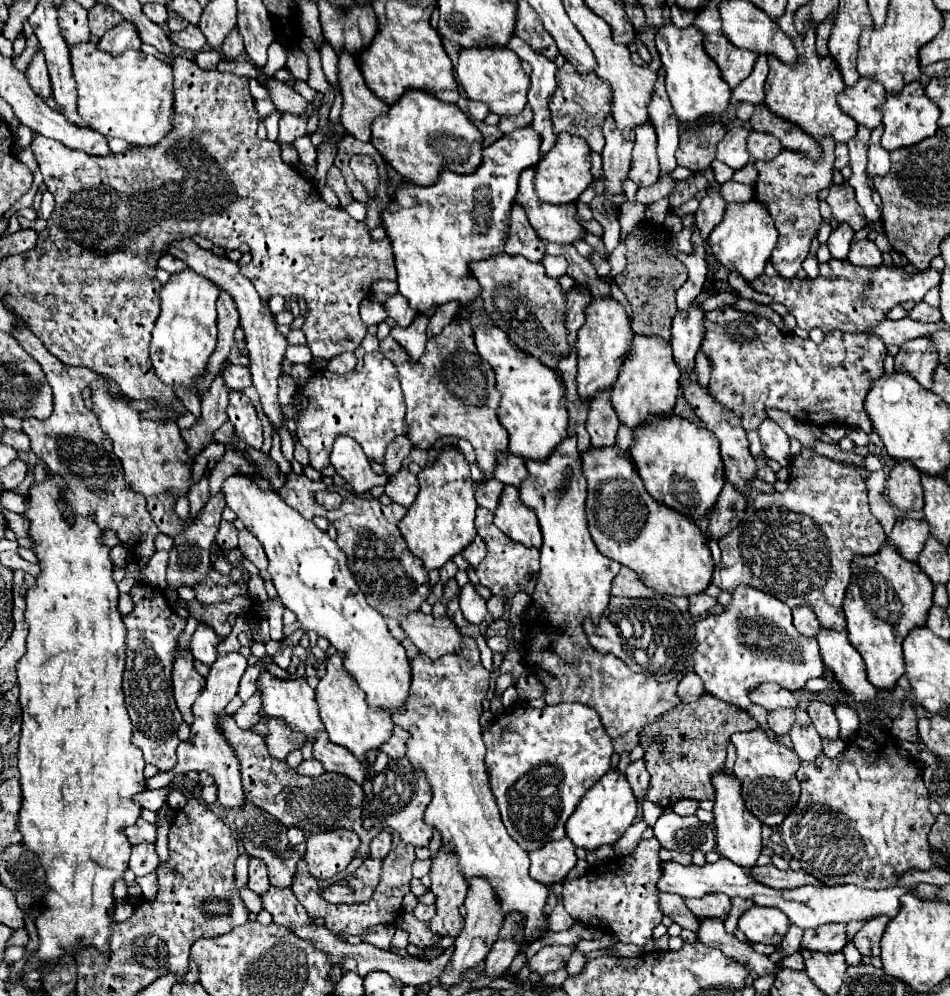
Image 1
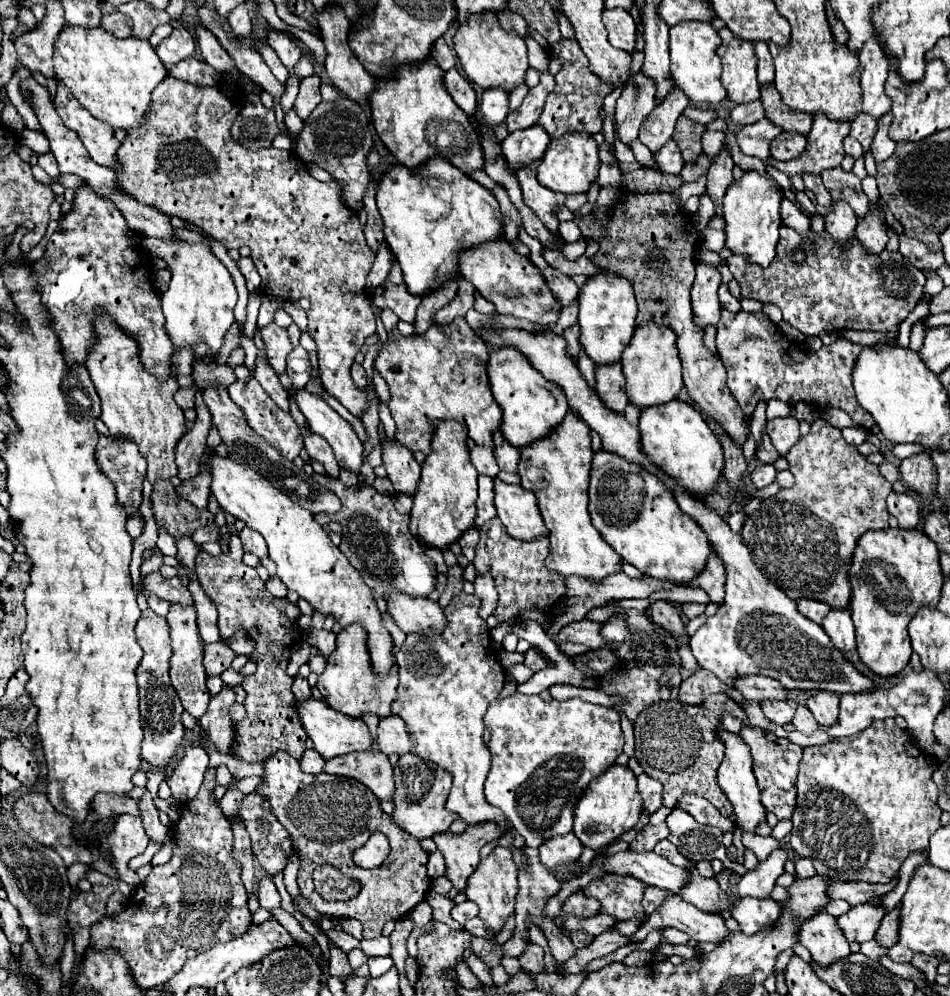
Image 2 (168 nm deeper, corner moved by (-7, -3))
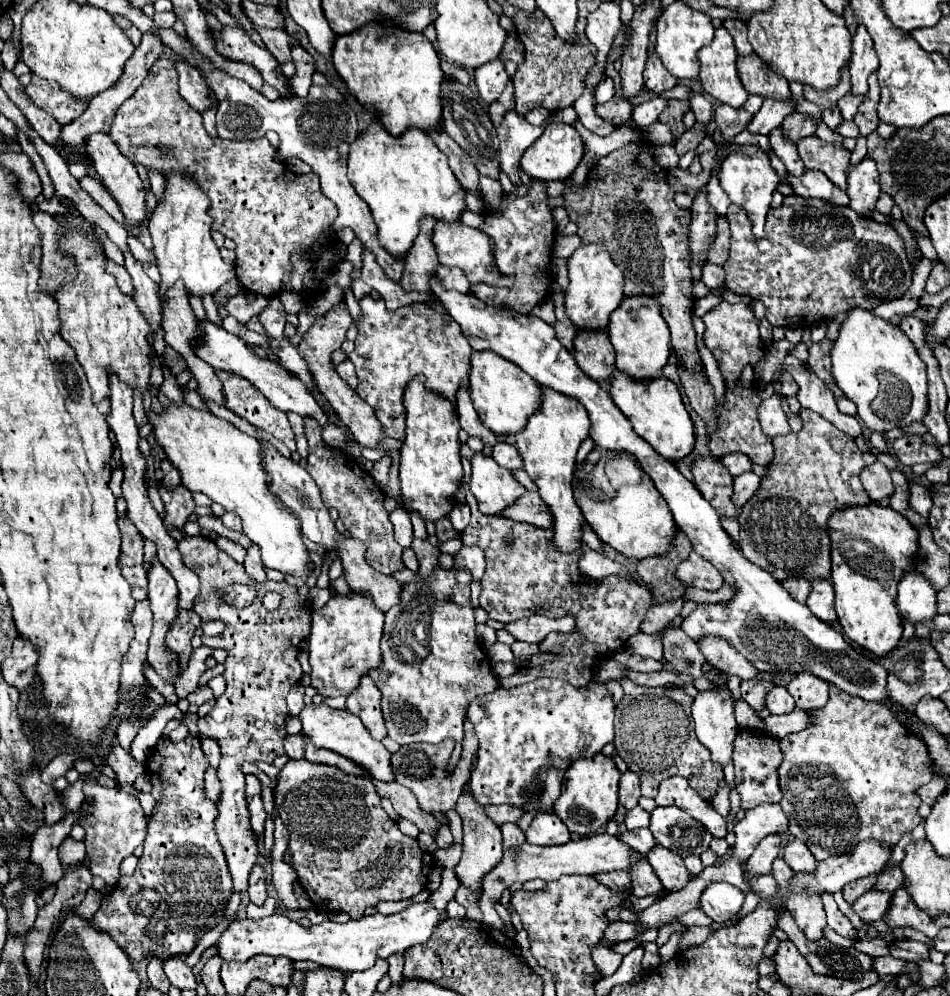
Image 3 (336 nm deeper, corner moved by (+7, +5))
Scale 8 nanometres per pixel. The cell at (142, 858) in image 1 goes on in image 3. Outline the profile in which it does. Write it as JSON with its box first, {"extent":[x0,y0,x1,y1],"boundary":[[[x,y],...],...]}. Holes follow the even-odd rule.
{"extent":[107,738,145,794],"boundary":[[[117,738],[113,740],[113,750],[111,750],[109,758],[107,758],[107,764],[115,770],[119,782],[121,782],[121,790],[125,790],[129,794],[137,794],[137,790],[133,790],[131,784],[145,770],[145,766],[141,762],[137,762],[125,748],[121,748]]]}

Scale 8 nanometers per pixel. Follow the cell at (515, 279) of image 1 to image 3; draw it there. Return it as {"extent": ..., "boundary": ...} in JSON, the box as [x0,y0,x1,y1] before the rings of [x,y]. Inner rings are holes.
{"extent":[433,222,511,284],"boundary":[[[437,222],[433,228],[433,244],[441,264],[457,266],[465,272],[469,282],[485,282],[485,284],[511,284],[511,276],[501,276],[493,264],[493,242],[489,236],[481,234],[477,228],[469,228],[461,222]]]}

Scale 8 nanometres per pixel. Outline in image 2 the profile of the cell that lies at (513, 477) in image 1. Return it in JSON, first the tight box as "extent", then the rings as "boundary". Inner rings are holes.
{"extent":[495,432,519,474],"boundary":[[[495,432],[495,458],[501,470],[517,474],[517,462],[519,462],[519,450],[511,444],[507,444],[507,440],[503,438],[501,432]]]}

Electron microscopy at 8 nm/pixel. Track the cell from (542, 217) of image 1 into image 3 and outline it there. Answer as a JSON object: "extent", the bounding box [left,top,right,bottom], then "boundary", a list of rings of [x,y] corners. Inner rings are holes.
{"extent":[497,110,545,184],"boundary":[[[507,110],[505,118],[501,122],[501,126],[497,128],[497,138],[499,138],[499,160],[501,160],[501,170],[511,178],[513,184],[519,184],[519,160],[525,152],[525,148],[529,148],[533,144],[533,140],[537,140],[543,130],[545,130],[545,122],[541,126],[533,126],[529,124],[523,116],[519,116],[515,110]]]}

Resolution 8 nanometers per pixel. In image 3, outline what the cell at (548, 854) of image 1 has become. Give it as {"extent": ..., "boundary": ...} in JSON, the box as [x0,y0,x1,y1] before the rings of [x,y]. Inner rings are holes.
{"extent":[525,812,571,846],"boundary":[[[553,812],[537,814],[531,826],[527,828],[525,836],[527,842],[535,846],[557,846],[557,844],[567,844],[571,840],[567,826]]]}

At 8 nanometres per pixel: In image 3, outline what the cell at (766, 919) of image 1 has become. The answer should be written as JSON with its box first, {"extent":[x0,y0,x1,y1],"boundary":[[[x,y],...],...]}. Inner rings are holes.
{"extent":[699,882,745,924],"boundary":[[[715,882],[709,884],[699,900],[699,908],[717,924],[723,924],[731,918],[737,916],[741,910],[745,896],[739,888],[733,888],[731,884],[725,882]]]}

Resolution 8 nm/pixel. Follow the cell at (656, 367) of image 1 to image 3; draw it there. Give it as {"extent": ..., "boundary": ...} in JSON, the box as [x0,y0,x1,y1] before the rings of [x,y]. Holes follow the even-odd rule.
{"extent":[609,294,669,378],"boundary":[[[645,294],[623,298],[619,308],[609,318],[609,340],[617,352],[615,368],[635,378],[653,378],[661,374],[669,360],[669,328],[661,316],[661,304]]]}

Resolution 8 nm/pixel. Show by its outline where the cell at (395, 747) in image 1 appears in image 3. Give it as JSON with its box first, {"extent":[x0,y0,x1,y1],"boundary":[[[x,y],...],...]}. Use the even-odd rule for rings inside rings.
{"extent":[345,676,387,740],"boundary":[[[369,676],[361,678],[359,686],[347,696],[345,702],[345,710],[357,714],[375,740],[383,740],[387,736],[387,728],[379,704],[381,704],[381,694],[377,692],[377,686]]]}

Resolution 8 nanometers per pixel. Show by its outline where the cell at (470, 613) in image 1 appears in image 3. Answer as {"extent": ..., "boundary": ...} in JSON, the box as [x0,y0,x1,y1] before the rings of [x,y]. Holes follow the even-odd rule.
{"extent":[453,546,485,580],"boundary":[[[461,546],[461,550],[453,556],[457,568],[467,568],[475,580],[479,580],[485,572],[485,554],[479,546]]]}

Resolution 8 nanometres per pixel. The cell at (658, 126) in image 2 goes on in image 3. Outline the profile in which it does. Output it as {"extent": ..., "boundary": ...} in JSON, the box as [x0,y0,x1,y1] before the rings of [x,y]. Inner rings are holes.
{"extent":[643,50,677,92],"boundary":[[[649,50],[649,56],[647,56],[647,66],[645,66],[645,72],[643,72],[643,78],[645,78],[645,86],[653,92],[663,92],[663,90],[669,90],[677,84],[677,78],[671,76],[659,54],[655,50]]]}

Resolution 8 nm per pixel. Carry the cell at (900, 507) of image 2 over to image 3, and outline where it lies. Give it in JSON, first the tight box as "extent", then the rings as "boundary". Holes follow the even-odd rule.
{"extent":[861,462,893,502],"boundary":[[[873,462],[871,466],[861,470],[861,484],[873,502],[883,500],[885,496],[893,494],[891,474],[881,462]]]}

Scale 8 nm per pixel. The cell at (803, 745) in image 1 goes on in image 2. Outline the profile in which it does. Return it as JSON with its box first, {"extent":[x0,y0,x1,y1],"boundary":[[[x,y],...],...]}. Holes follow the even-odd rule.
{"extent":[793,706,819,734],"boundary":[[[799,706],[797,708],[797,712],[795,712],[795,720],[793,720],[793,726],[799,730],[799,732],[803,732],[803,734],[813,734],[813,732],[817,732],[817,728],[819,728],[819,724],[817,724],[817,720],[811,716],[811,710],[807,708],[807,706]]]}

